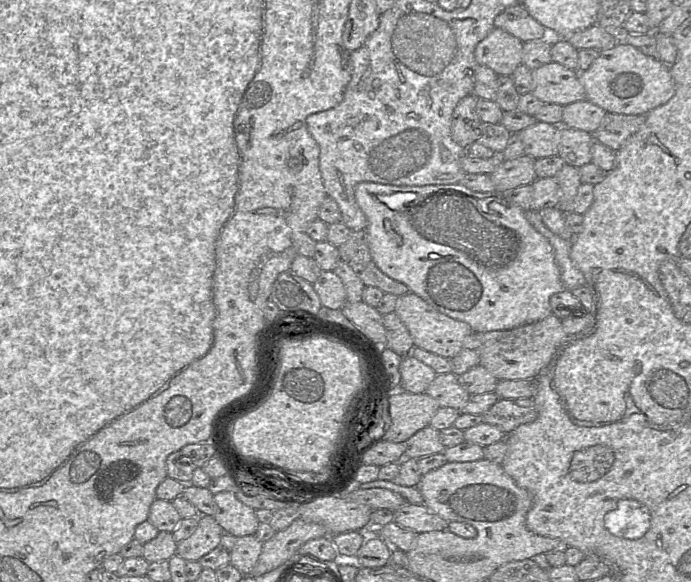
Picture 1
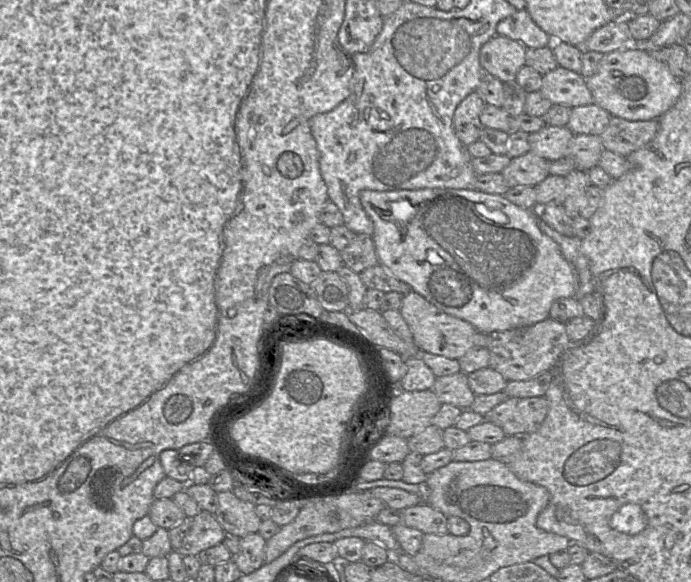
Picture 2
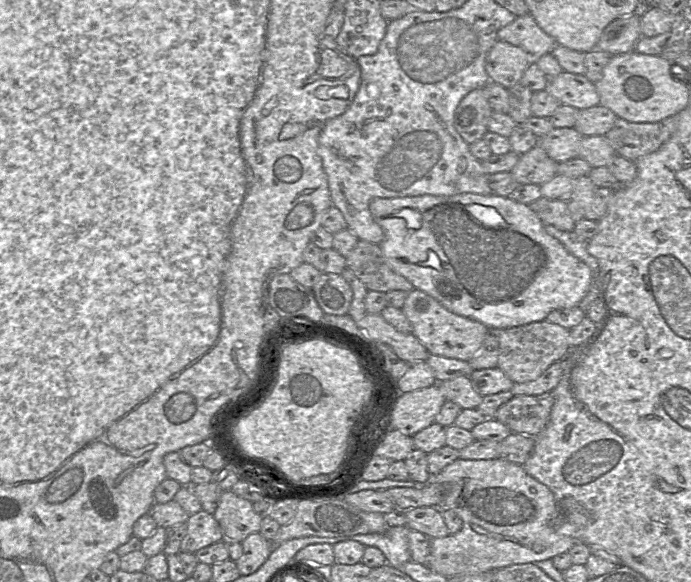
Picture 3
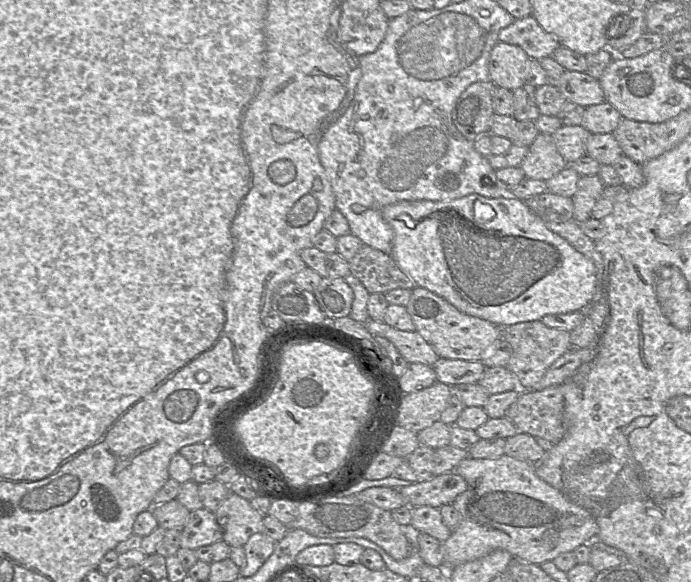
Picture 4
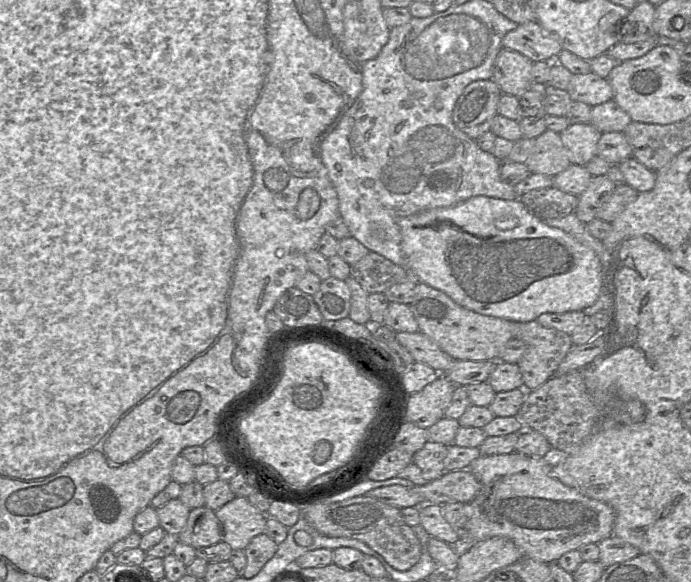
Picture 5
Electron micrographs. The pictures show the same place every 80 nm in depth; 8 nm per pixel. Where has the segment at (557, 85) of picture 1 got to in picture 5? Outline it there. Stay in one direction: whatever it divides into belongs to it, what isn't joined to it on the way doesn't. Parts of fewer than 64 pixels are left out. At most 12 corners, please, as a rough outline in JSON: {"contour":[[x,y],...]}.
{"contour":[[593,72],[572,75],[572,101],[596,106],[613,99],[607,79]]}

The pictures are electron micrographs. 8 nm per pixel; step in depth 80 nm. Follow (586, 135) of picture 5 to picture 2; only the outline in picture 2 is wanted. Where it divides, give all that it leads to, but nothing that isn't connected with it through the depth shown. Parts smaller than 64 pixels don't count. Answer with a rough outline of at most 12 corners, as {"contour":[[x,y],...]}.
{"contour":[[545,125],[529,133],[530,151],[547,161],[568,155],[573,132]]}

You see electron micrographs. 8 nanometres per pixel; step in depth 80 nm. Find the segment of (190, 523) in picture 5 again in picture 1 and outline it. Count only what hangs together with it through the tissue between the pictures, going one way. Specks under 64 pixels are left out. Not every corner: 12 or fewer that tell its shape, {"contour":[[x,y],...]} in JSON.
{"contour":[[201,515],[195,531],[177,543],[176,555],[198,561],[220,545],[221,527]]}

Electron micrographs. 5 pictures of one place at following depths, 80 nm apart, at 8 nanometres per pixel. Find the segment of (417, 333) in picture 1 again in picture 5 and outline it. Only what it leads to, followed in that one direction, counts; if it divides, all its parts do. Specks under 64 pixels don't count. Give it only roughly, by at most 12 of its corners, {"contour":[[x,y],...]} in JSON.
{"contour":[[417,283],[419,331],[455,360],[498,361],[516,322]]}

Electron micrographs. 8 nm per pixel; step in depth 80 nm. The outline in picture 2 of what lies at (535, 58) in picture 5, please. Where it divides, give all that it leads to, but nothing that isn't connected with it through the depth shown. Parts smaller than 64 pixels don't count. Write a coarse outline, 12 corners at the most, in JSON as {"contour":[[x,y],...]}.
{"contour":[[526,9],[496,26],[497,35],[528,48],[552,48],[553,39]]}

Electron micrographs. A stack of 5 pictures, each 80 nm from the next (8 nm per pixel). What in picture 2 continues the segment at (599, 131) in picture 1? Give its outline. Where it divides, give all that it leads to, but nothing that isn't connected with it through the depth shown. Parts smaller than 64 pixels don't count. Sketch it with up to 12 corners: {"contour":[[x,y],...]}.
{"contour":[[612,116],[604,149],[627,157],[656,136],[659,120]]}

